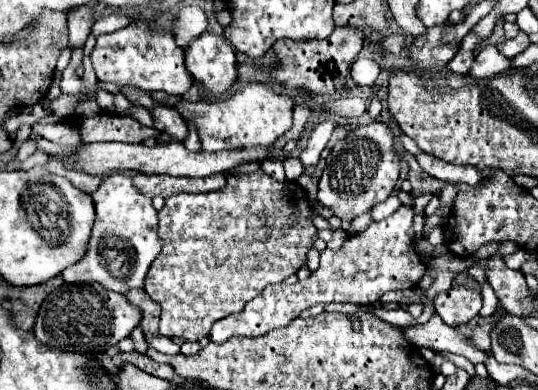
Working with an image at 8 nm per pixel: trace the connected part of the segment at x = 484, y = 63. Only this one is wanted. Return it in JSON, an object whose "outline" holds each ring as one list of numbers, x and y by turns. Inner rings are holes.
{"outline":[[486,46,478,56,474,58,474,64,468,72,468,78,488,78,498,72,504,72,510,68,510,58,500,54,494,46]]}

